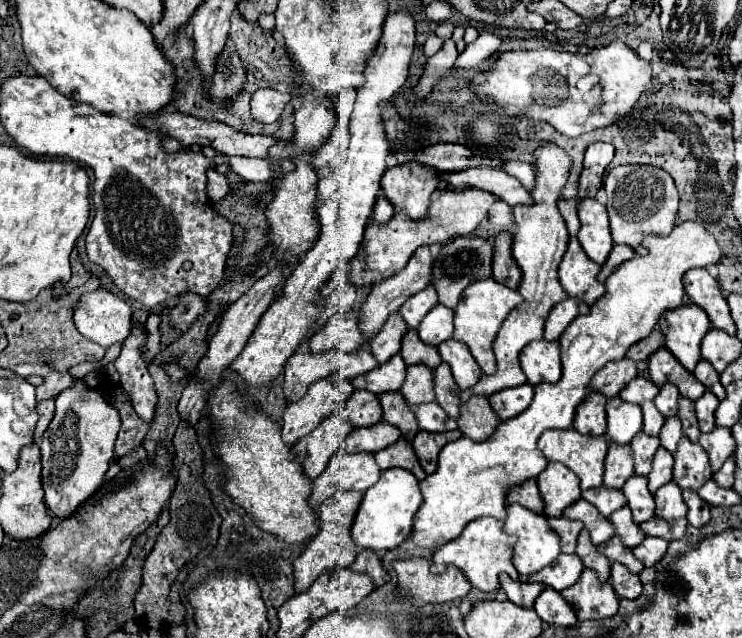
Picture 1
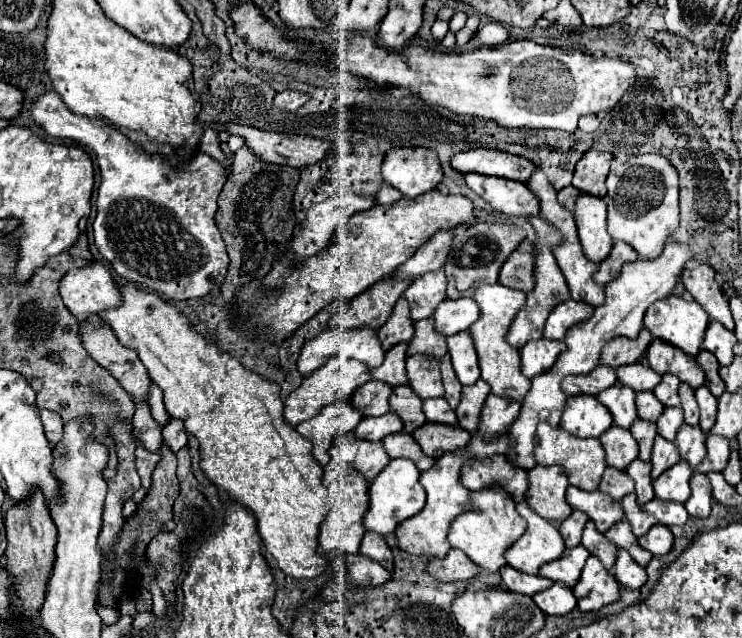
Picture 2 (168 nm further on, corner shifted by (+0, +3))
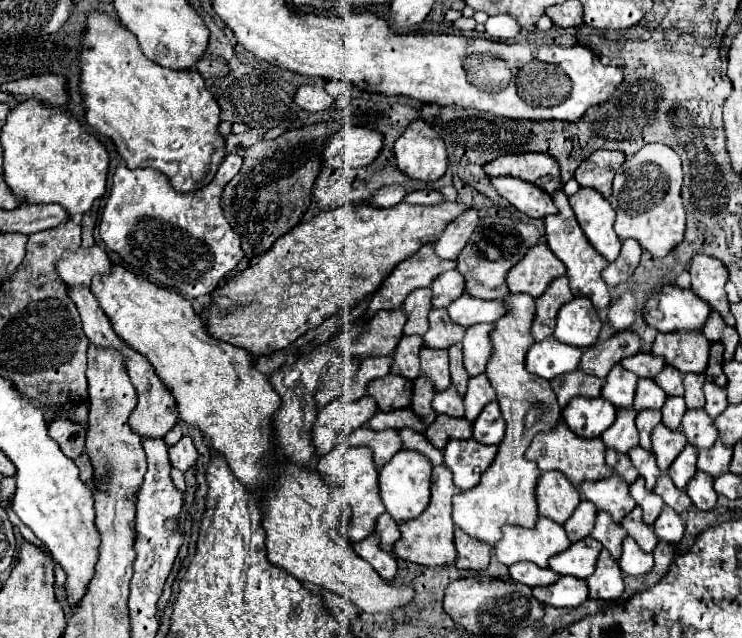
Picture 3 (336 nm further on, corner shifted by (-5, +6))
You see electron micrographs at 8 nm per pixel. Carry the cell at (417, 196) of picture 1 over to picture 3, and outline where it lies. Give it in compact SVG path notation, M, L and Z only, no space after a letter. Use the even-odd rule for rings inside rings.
M411 122L395 142L397 166L403 174L423 182L439 180L447 170L447 152L439 132L423 122Z

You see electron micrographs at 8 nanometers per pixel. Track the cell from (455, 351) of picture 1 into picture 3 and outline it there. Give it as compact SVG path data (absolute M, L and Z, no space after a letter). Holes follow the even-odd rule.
M475 324L475 326L469 326L465 332L463 362L465 362L465 370L471 376L483 374L485 366L493 354L491 330L493 330L493 324Z

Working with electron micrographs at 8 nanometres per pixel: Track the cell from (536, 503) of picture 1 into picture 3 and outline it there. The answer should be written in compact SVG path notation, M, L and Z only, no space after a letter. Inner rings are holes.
M451 440L445 448L445 466L453 472L453 484L461 490L473 488L481 474L491 466L497 446L485 446L469 440Z

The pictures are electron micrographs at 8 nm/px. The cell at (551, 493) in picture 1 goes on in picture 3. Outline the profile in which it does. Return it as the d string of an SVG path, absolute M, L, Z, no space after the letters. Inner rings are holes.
M545 472L539 478L535 494L539 516L545 516L557 524L565 524L581 502L579 490L561 472Z

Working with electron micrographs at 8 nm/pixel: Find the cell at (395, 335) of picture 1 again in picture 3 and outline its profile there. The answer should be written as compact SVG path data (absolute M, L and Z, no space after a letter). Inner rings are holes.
M419 288L407 296L403 310L407 312L409 320L405 324L405 334L425 334L429 328L427 314L431 310L431 290Z

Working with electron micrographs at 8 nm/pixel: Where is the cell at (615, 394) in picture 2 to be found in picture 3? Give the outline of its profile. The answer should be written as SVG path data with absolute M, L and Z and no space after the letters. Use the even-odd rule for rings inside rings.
M613 366L603 384L601 396L609 400L615 408L633 408L637 380L639 378L633 372L627 372L623 366Z

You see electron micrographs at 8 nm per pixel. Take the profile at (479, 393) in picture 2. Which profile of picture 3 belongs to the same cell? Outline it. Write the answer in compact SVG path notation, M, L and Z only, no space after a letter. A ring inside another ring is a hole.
M485 374L473 376L469 380L469 388L467 388L467 394L463 398L463 402L465 402L465 418L469 422L473 422L479 416L479 412L483 410L483 406L493 402L493 400L495 400L495 390L489 384L487 376Z

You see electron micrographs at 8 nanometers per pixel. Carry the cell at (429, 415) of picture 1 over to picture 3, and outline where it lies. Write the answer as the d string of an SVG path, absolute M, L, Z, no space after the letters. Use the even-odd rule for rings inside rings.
M453 386L435 394L433 408L437 414L447 414L447 416L455 416L455 418L463 416L463 400Z

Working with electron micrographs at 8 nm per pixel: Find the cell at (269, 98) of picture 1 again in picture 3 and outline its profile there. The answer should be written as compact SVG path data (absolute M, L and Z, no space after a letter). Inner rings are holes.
M309 84L309 86L301 86L295 94L295 102L311 112L319 112L319 110L327 110L333 106L333 96L329 96L325 92L323 84Z

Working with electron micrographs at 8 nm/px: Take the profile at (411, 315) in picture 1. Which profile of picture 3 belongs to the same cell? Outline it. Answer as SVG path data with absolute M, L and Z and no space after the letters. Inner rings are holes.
M457 270L443 272L435 282L431 284L433 292L433 308L447 308L455 298L459 298L465 292L465 278Z

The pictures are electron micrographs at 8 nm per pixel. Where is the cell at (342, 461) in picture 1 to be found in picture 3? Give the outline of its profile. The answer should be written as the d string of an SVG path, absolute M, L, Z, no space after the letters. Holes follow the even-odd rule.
M367 426L357 428L345 440L345 444L349 444L349 446L369 446L373 450L373 458L375 458L377 468L385 466L403 448L397 430L379 430L379 432L375 432Z

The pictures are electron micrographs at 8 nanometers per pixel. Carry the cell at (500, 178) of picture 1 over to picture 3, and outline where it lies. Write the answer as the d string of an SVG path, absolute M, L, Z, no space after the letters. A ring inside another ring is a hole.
M499 176L491 178L491 184L505 200L509 200L517 210L525 212L531 218L545 218L549 214L557 214L553 198L531 182L515 180L513 176Z

